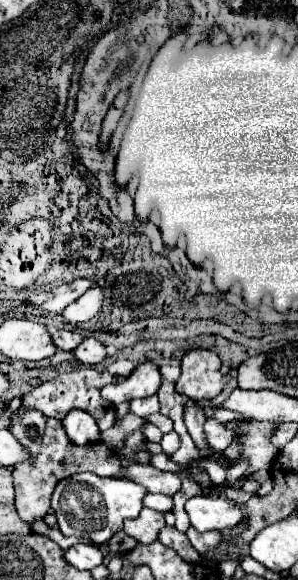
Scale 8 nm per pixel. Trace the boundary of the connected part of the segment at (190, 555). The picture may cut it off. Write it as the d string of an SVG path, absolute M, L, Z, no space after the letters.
M162 527L162 531L158 533L158 541L162 545L168 545L170 549L174 549L184 561L188 563L198 563L200 561L200 555L196 553L196 549L192 549L186 533L178 531L176 527Z

